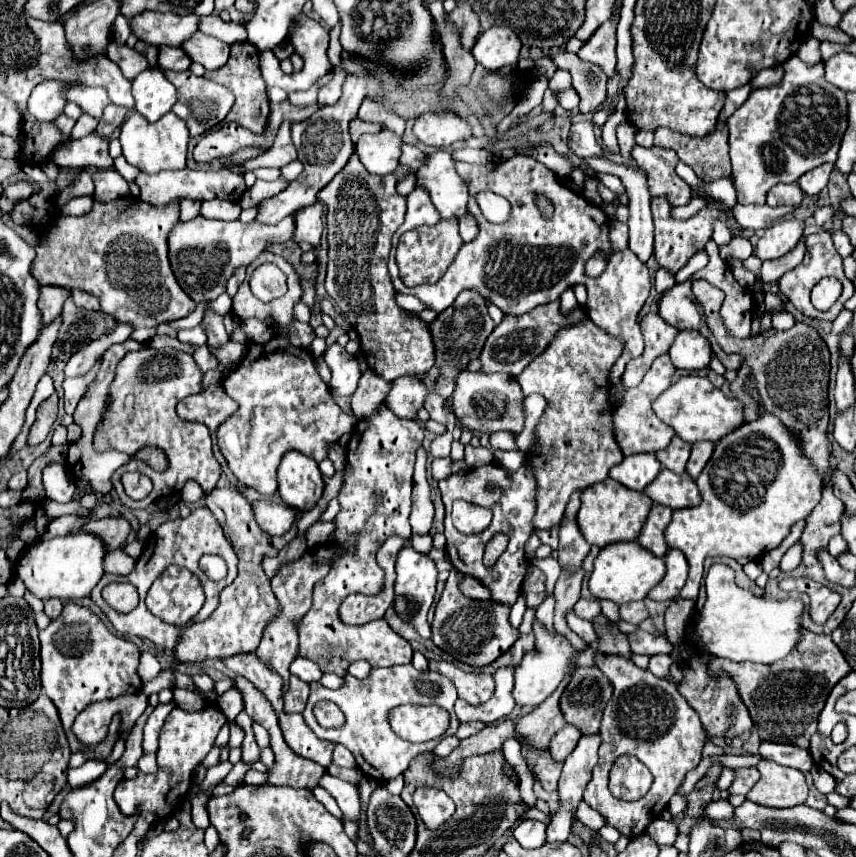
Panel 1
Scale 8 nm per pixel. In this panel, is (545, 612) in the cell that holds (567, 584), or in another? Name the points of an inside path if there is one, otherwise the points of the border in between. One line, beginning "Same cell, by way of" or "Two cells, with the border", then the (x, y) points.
Two cells, with the border (553, 594), (556, 598), (554, 629)

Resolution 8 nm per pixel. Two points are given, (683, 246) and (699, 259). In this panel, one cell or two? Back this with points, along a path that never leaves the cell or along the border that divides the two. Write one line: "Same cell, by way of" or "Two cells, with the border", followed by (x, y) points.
Two cells, with the border (674, 275), (676, 275), (676, 273), (680, 269), (684, 268), (686, 264), (688, 264), (692, 256), (694, 256), (698, 252), (705, 251)

